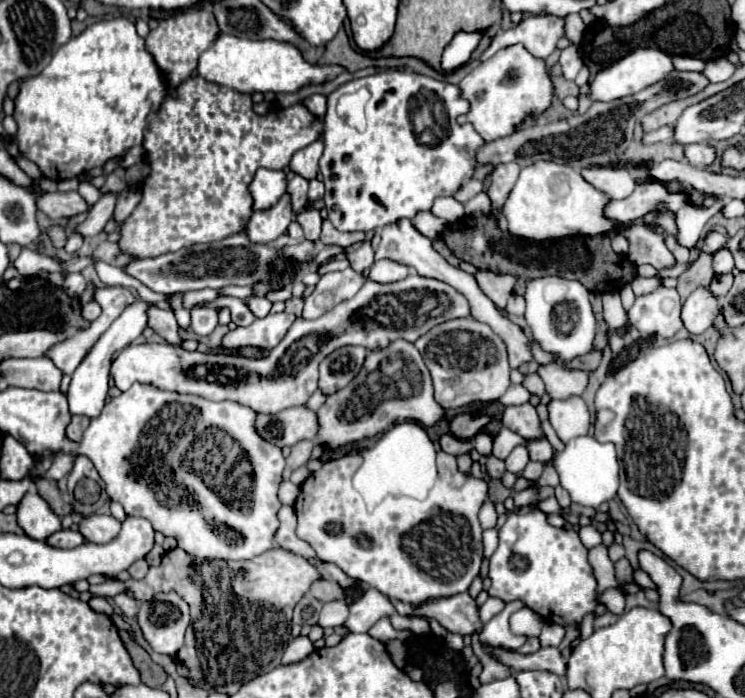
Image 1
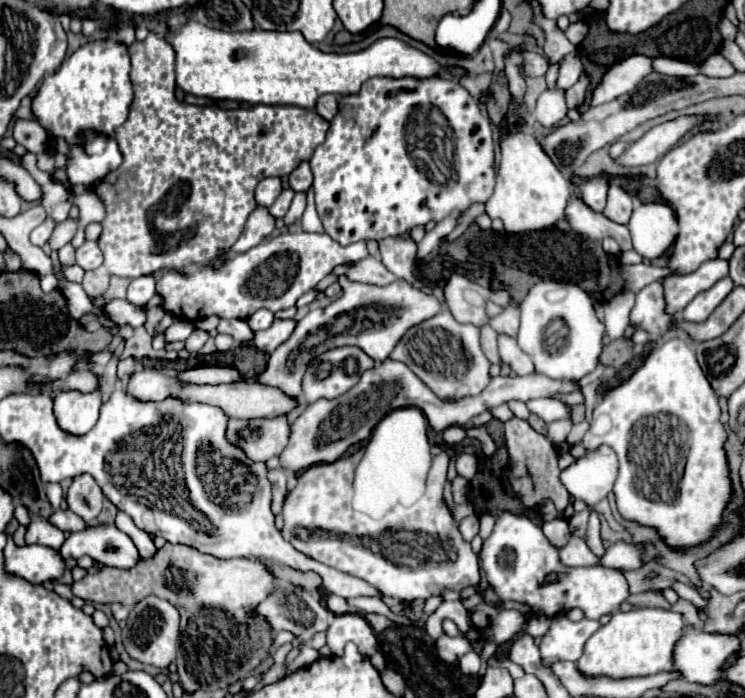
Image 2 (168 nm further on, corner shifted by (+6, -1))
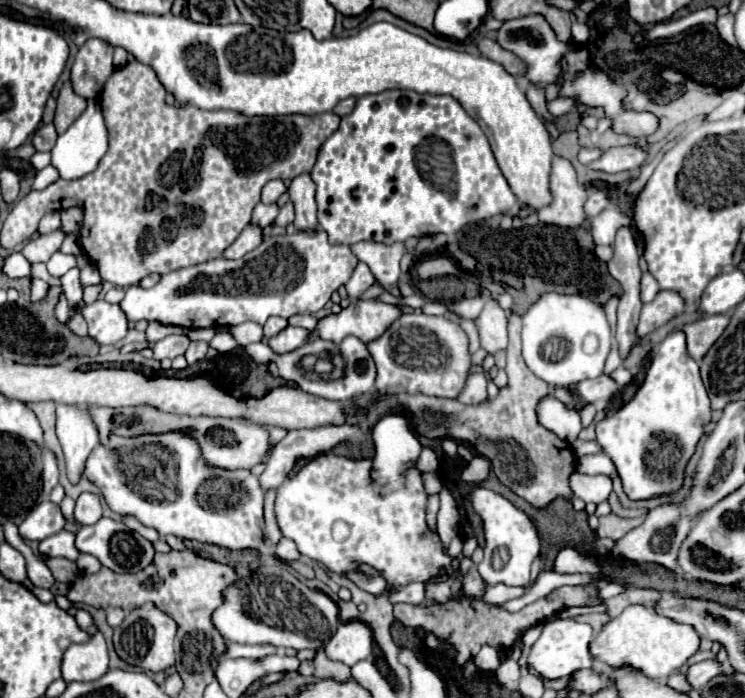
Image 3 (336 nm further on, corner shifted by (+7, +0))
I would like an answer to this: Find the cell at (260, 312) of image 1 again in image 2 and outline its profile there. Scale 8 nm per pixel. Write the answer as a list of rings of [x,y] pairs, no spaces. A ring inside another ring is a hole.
[[[257,310],[253,316],[249,316],[249,320],[247,320],[247,324],[249,324],[249,328],[253,330],[253,332],[257,332],[257,330],[265,330],[265,328],[269,328],[271,324],[273,324],[273,320],[275,320],[275,316],[273,316],[273,312],[269,312],[269,310]]]

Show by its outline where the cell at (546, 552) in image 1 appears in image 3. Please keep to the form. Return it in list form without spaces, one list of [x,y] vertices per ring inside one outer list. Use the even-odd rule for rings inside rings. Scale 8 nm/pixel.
[[[476,487],[472,491],[472,505],[474,505],[474,511],[484,521],[484,535],[486,535],[484,559],[478,565],[480,577],[488,583],[526,585],[530,581],[532,561],[540,553],[540,537],[532,521],[522,511],[518,511],[508,499],[504,499],[492,489]]]

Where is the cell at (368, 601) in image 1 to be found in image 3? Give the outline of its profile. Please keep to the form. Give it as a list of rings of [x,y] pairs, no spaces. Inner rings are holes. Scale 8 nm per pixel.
[[[362,621],[340,623],[334,637],[326,643],[324,651],[332,661],[342,661],[346,665],[354,665],[372,655],[374,635],[372,629]]]

